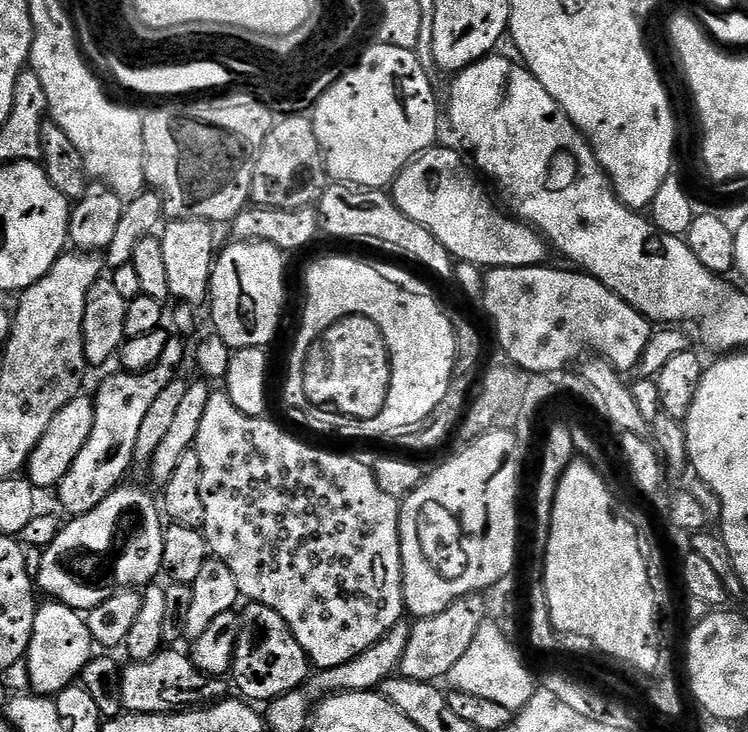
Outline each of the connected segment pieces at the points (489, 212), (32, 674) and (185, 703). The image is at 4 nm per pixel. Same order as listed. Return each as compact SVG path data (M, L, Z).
M433 146L420 153L392 181L390 195L402 214L414 218L418 226L426 226L457 261L476 265L480 270L543 265L544 237L528 224L504 217L488 197L487 190L476 181L477 173L464 165L454 149L440 147Z
M59 602L44 603L36 610L26 665L28 680L32 683L31 691L41 696L55 697L84 671L94 655L94 645L88 621L81 613Z
M161 650L154 658L129 663L123 669L122 702L125 713L171 714L195 710L219 702L229 695L230 684L227 679L207 676L192 665L191 655L184 653L183 656L176 651L180 650Z

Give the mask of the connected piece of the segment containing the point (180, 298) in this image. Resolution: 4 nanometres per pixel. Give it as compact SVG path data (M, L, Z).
M168 220L164 236L159 237L162 258L166 262L166 286L173 301L200 306L212 291L212 265L218 255L217 229L207 220Z

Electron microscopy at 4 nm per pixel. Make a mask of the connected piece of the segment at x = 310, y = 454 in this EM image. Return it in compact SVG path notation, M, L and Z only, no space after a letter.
M224 390L213 391L210 402L206 402L206 410L202 413L202 422L198 425L194 445L198 463L202 466L202 507L206 510L202 531L208 543L209 553L215 559L226 562L226 567L230 574L234 574L234 582L238 582L238 590L245 601L270 606L270 610L274 610L274 614L278 614L278 618L282 618L282 622L290 626L294 638L298 638L302 650L317 669L342 666L342 662L350 662L355 656L384 639L388 631L401 623L405 615L400 553L400 501L386 494L382 486L378 486L378 478L369 465L367 468L362 461L355 460L352 456L339 456L336 452L323 452L320 448L311 448L268 419L264 416L242 414L242 410L238 410L238 406L230 402L228 393Z

